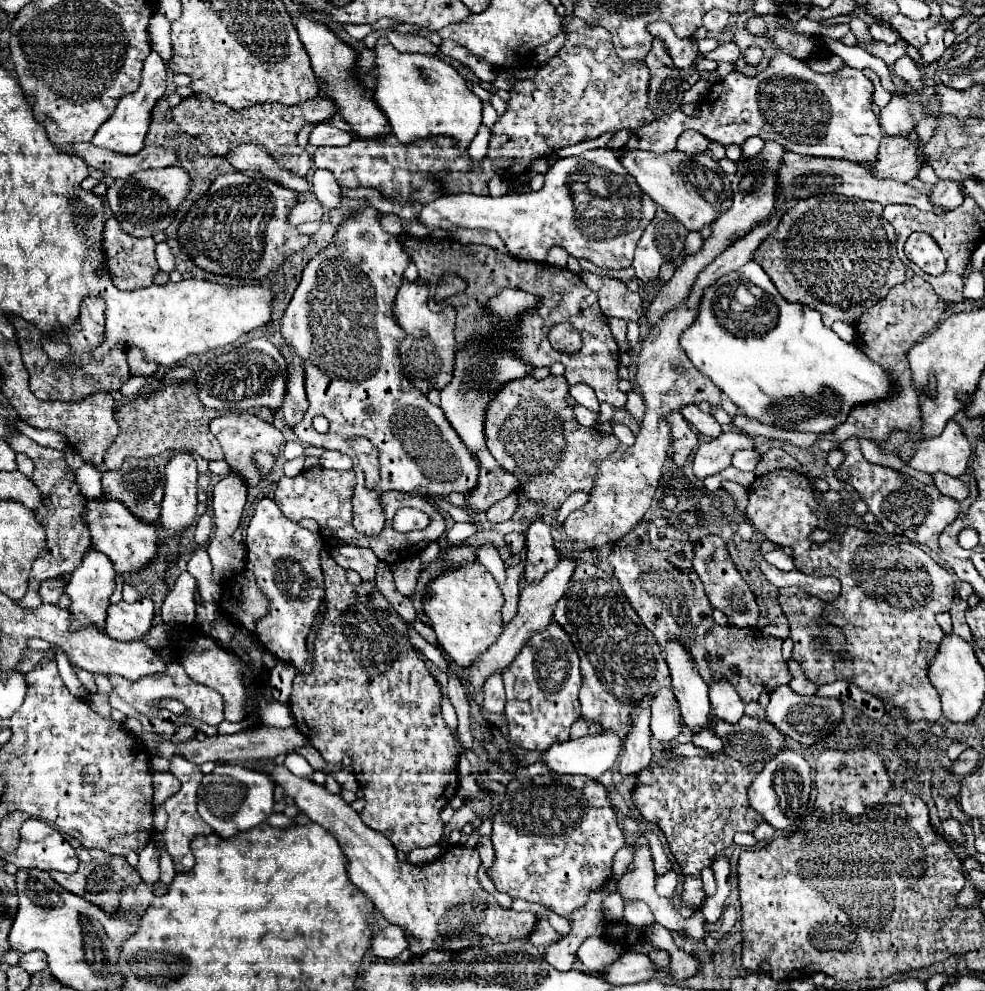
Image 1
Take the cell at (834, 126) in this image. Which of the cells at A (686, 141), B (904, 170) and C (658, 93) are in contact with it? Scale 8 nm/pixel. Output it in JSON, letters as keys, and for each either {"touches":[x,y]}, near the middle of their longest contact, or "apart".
{"A":{"touches":[692,130]},"B":{"touches":[877,152]},"C":{"touches":[666,114]}}

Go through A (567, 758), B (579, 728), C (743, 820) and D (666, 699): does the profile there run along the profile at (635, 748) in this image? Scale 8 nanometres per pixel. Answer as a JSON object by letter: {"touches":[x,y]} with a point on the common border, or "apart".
{"A":{"touches":[621,748]},"B":"apart","C":{"touches":[645,766]},"D":{"touches":[649,722]}}

